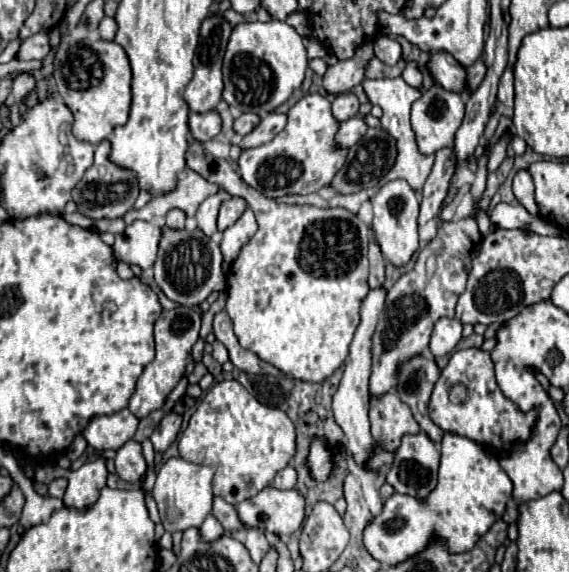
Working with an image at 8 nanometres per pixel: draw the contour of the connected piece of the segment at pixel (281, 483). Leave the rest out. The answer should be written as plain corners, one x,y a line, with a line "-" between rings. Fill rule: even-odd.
285,467
273,479
275,489
295,489
295,485
297,485
297,471
293,467

